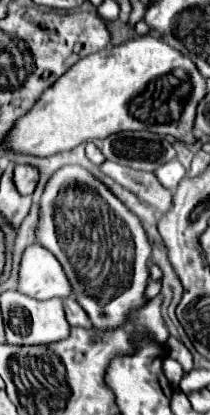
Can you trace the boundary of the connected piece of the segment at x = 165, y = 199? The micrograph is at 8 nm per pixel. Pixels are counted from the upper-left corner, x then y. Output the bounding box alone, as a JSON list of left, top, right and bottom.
[100,161,173,214]

